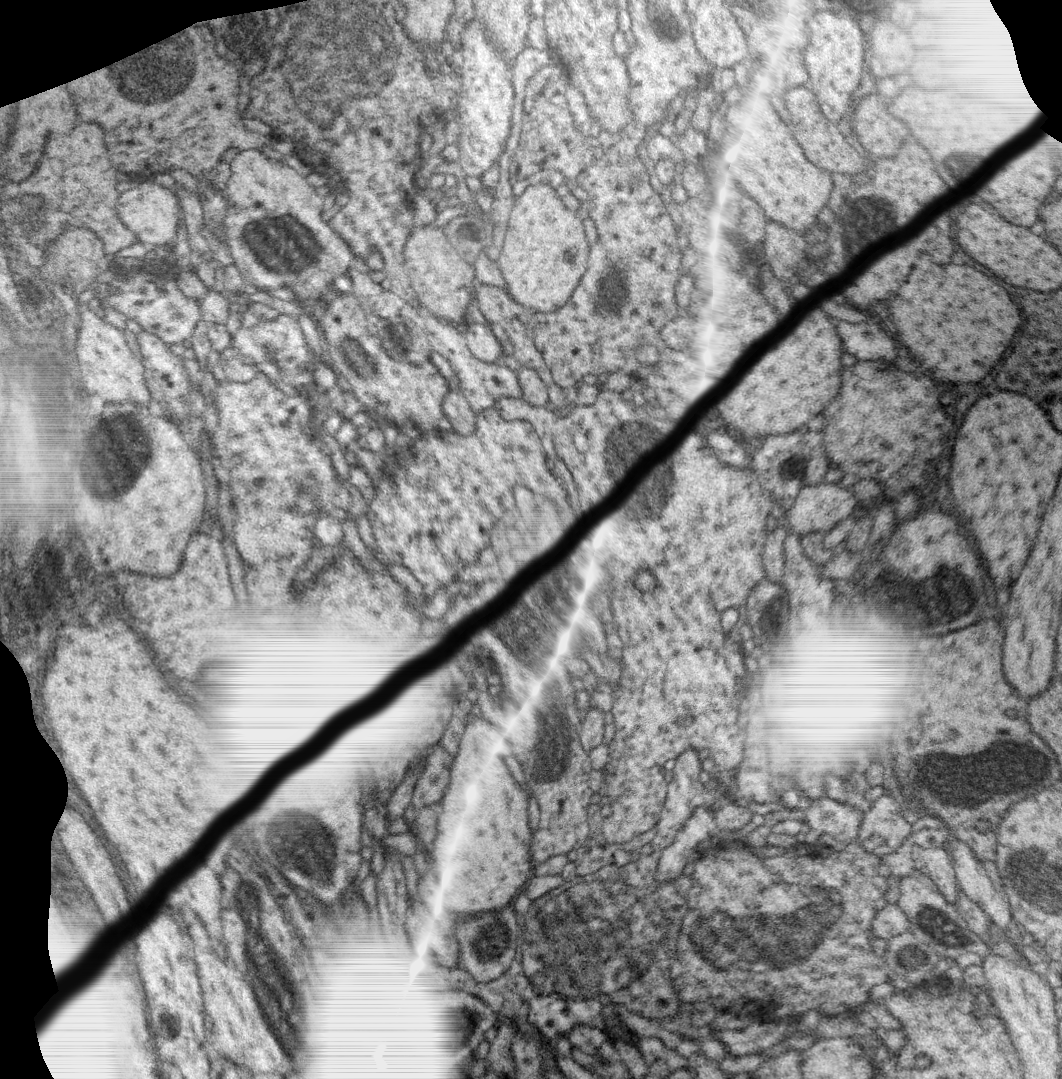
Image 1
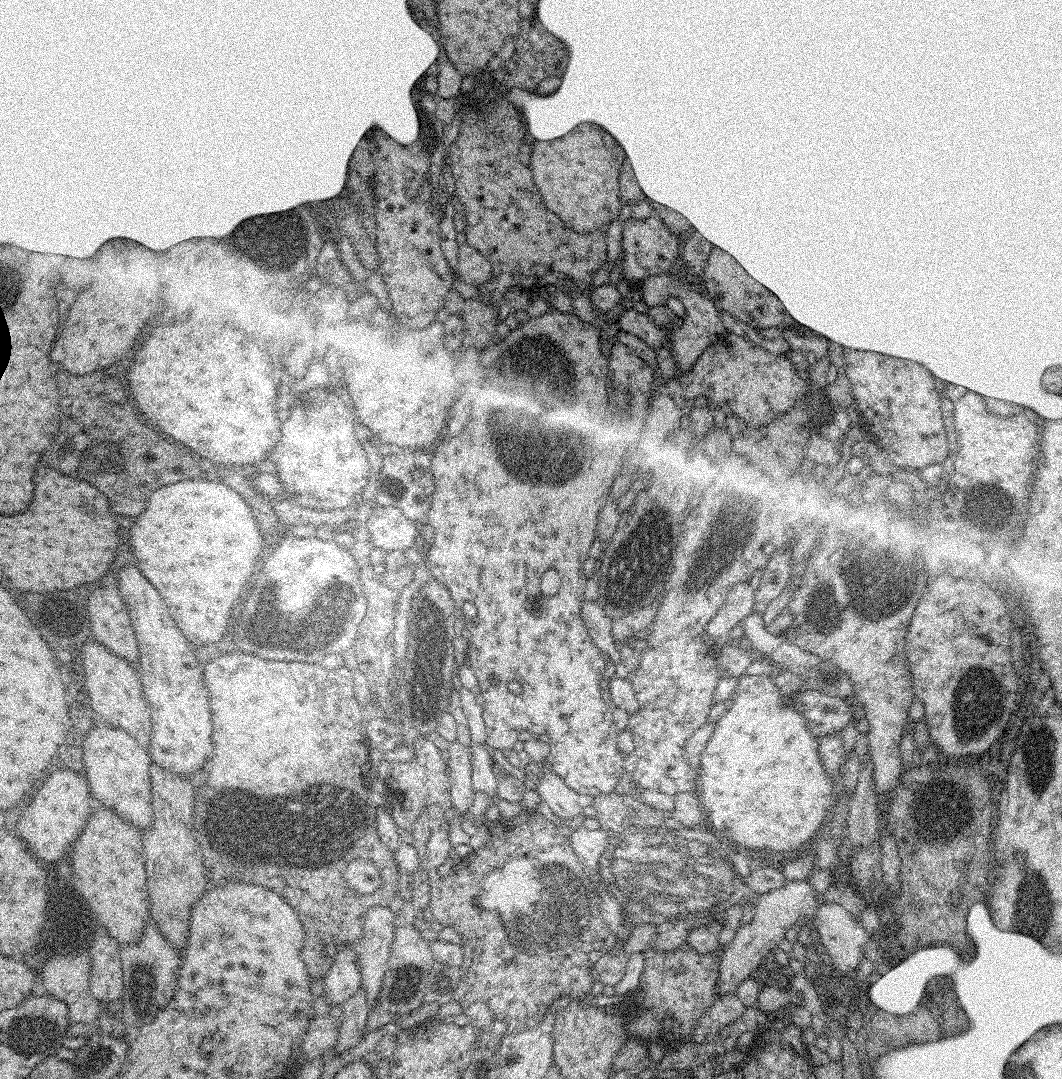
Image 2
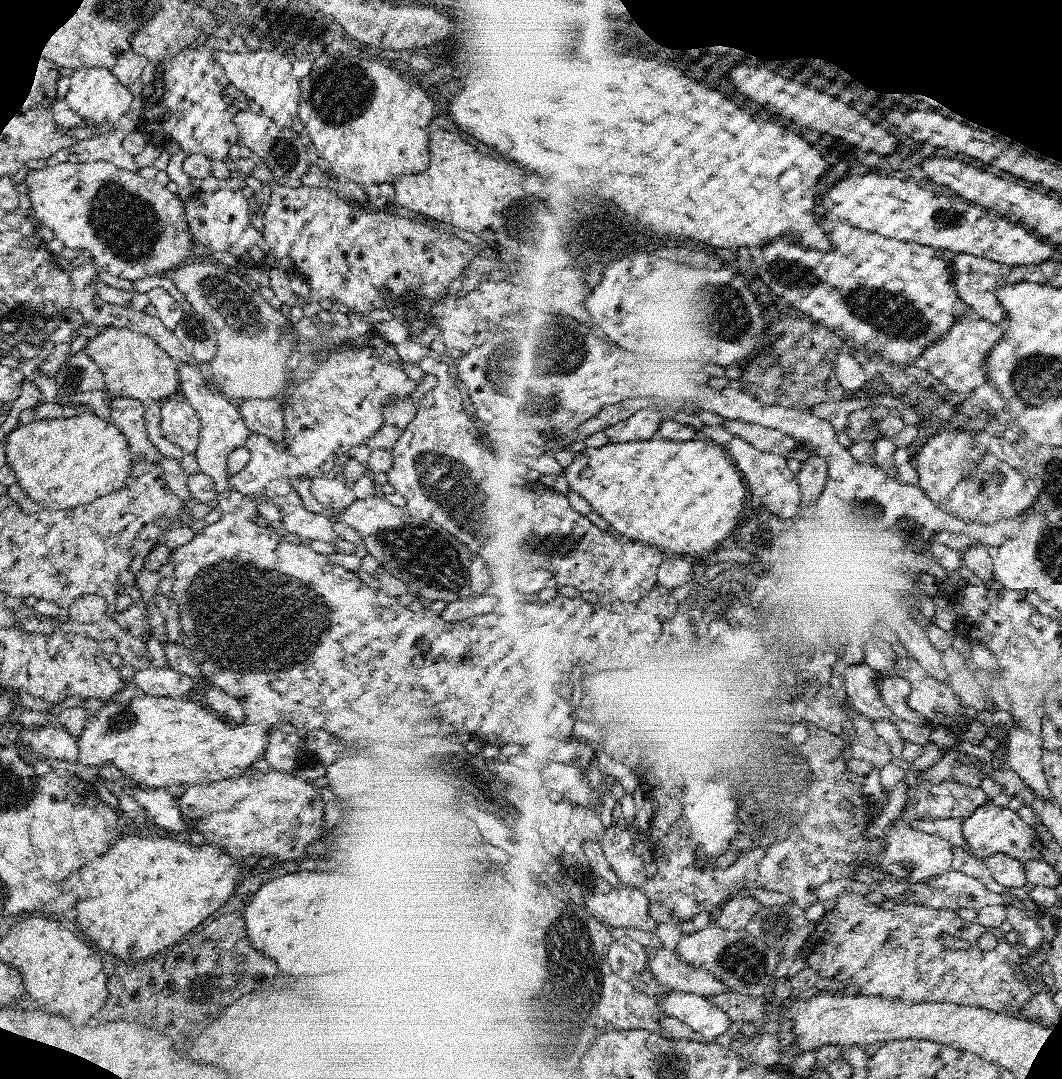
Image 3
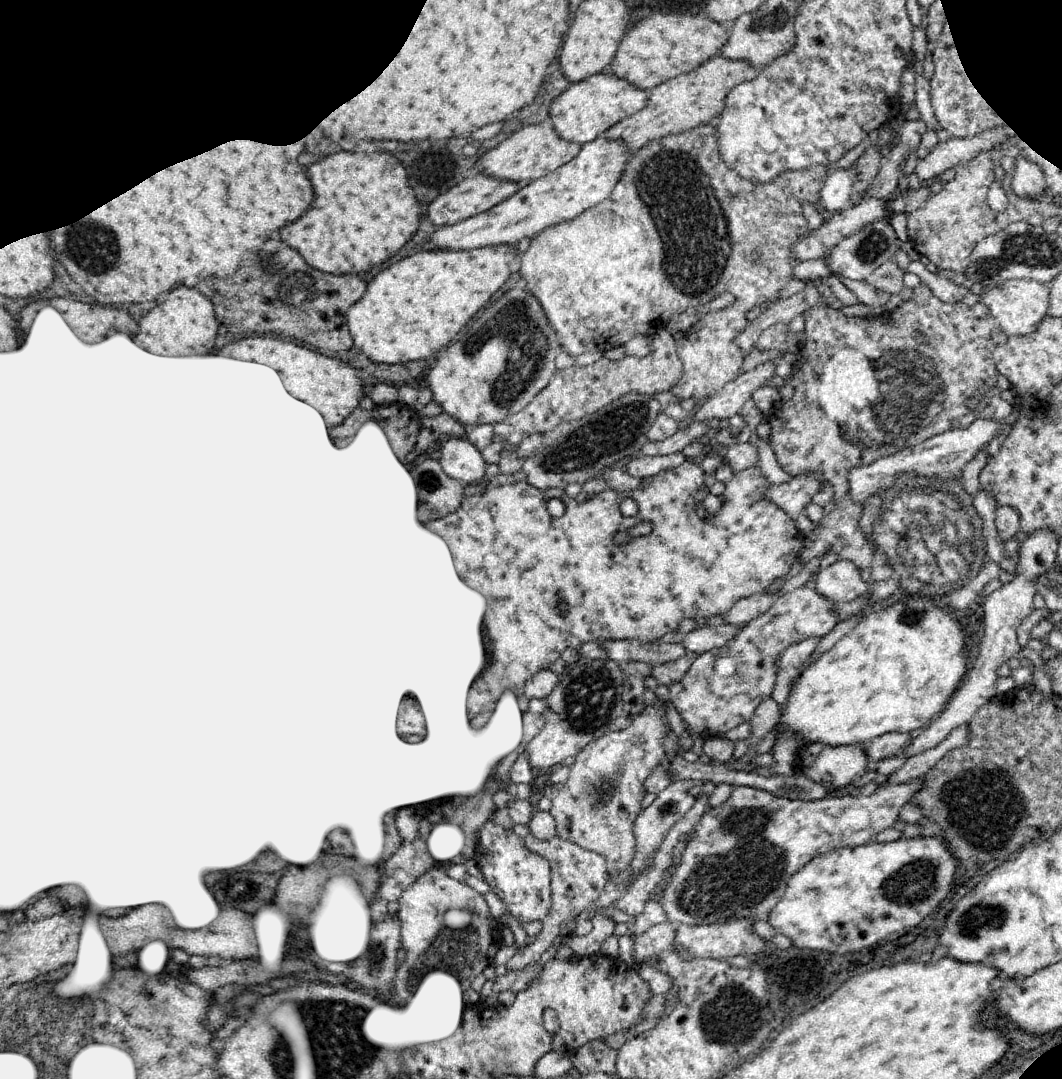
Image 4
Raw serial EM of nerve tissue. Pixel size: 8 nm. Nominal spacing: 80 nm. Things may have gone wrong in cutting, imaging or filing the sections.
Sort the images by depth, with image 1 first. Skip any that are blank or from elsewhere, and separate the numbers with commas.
1, 3, 2, 4

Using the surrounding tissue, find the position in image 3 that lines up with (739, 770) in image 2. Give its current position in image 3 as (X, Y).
(656, 509)

